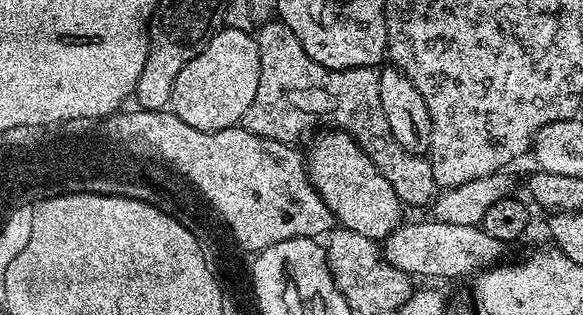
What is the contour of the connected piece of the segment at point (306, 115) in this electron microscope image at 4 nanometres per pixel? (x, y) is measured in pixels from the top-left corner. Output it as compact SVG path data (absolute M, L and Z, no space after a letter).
M280 20L260 23L255 37L261 57L259 88L255 88L255 100L251 100L245 113L244 129L264 138L282 140L301 138L320 126L344 130L353 135L375 168L387 176L391 188L395 188L406 207L426 207L434 199L438 185L428 157L407 152L399 140L391 136L391 124L387 124L387 112L383 112L383 100L379 100L381 76L374 67L360 66L354 70L323 68L323 64L315 64L315 60L303 52L303 44L299 44L295 32Z

